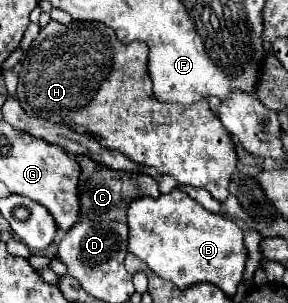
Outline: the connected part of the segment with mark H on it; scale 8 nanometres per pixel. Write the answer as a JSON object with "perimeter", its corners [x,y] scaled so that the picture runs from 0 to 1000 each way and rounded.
{"perimeter":[[[181,66],[139,99],[76,198],[56,317],[90,376],[229,409],[236,422],[285,422],[292,442],[340,455],[361,488],[410,495],[479,541],[535,548],[563,574],[597,574],[625,607],[715,620],[750,660],[771,667],[792,647],[792,607],[826,541],[799,442],[778,429],[715,330],[694,330],[681,350],[597,350],[549,337],[528,310],[507,211],[514,152],[500,139],[417,145],[403,112],[389,112],[368,79],[264,66],[243,79],[208,79]]]}

